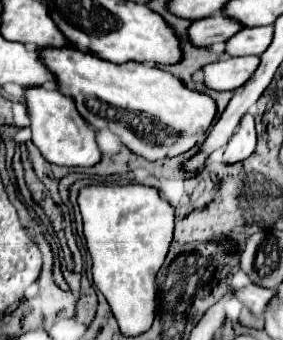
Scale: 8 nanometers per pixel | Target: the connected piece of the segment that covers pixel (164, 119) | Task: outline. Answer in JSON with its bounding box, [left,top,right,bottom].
[42,47,216,161]

